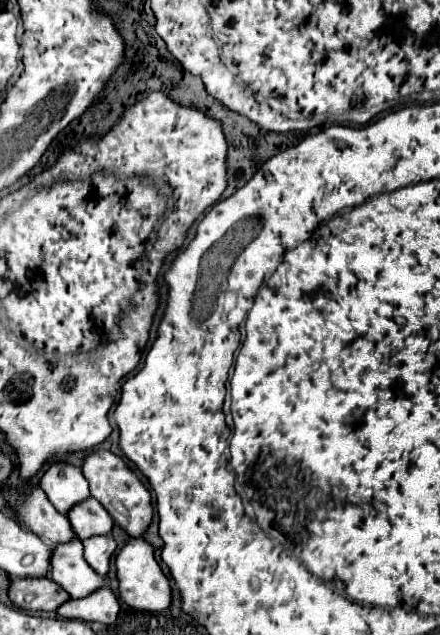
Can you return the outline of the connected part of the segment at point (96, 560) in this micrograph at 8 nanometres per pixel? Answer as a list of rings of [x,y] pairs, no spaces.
[[[91,537],[83,541],[85,545],[85,561],[99,573],[99,575],[107,575],[109,571],[109,563],[111,557],[117,549],[113,537]]]

